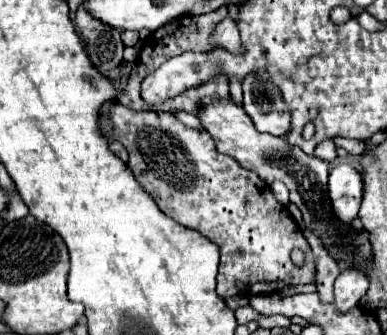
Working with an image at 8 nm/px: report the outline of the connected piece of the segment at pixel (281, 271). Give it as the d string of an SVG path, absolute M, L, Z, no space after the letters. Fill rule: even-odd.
M121 104L111 108L111 122L115 140L119 140L129 152L129 168L137 182L153 196L157 206L175 218L185 228L201 232L205 238L215 242L221 250L221 264L217 276L217 294L229 296L257 296L273 294L289 284L315 284L315 256L309 242L303 238L297 222L289 214L287 206L275 200L269 184L265 184L255 172L241 168L233 158L219 154L211 136L205 130L195 130L179 122L171 112L155 110L131 110ZM301 248L305 252L305 266L299 268L291 262L291 250Z

